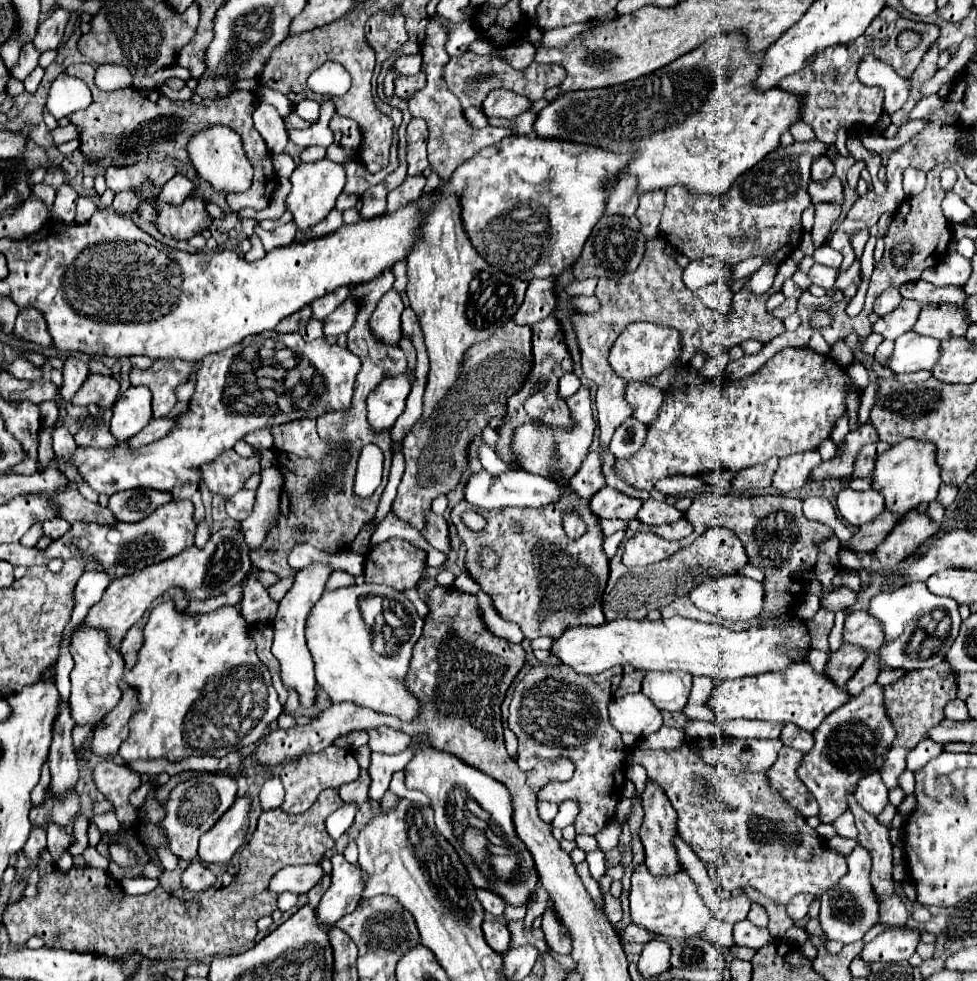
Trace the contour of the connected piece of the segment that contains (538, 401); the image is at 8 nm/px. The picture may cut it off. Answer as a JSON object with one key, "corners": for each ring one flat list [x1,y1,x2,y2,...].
{"corners":[[550,315,544,321,532,325,532,333,534,333,534,337,532,337,534,367,532,367,526,383,522,385,522,389,508,399,508,413,504,417,504,427,500,429,500,441,498,441,498,447,496,447,498,455,516,469,518,469,518,463,516,463,516,457,512,455,512,451,510,451,510,441,512,441,512,433,514,433,516,427,520,427,520,425,524,425,526,421,532,421,532,419,544,421,548,425,560,425,560,427,570,425,570,411,568,411,566,403,558,397,558,379,564,373,570,373,574,369,572,357,570,357,568,347,564,343,562,325,554,315]]}

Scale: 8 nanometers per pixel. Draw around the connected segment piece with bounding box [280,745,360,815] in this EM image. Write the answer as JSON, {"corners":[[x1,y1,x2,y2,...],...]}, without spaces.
{"corners":[[334,745,322,749,320,753,310,753,310,755,302,755,300,761,290,761,282,765,280,771,280,779,284,783,286,789,286,799,282,803,282,809,286,809,286,813,304,813,306,809,312,807,312,803,316,801,316,797,330,787,340,787,342,783,350,783,358,777,360,767,356,763,354,751,350,749,338,749]]}

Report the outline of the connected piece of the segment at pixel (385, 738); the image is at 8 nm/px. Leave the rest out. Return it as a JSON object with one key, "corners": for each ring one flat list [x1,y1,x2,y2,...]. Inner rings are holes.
{"corners":[[376,727,368,729,368,747,380,753,400,753,410,745,410,735,400,733,392,727]]}

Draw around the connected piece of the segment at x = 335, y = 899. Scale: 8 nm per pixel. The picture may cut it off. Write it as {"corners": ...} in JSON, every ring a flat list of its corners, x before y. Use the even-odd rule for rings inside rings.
{"corners":[[336,853,330,857,332,861,332,885,330,889,324,893,316,913,318,913,318,923,326,923,326,925,334,925,340,917,344,917,346,913,352,913,358,905,360,897,360,889,364,889,364,885,360,885,360,865,352,865,344,859,344,855]]}

